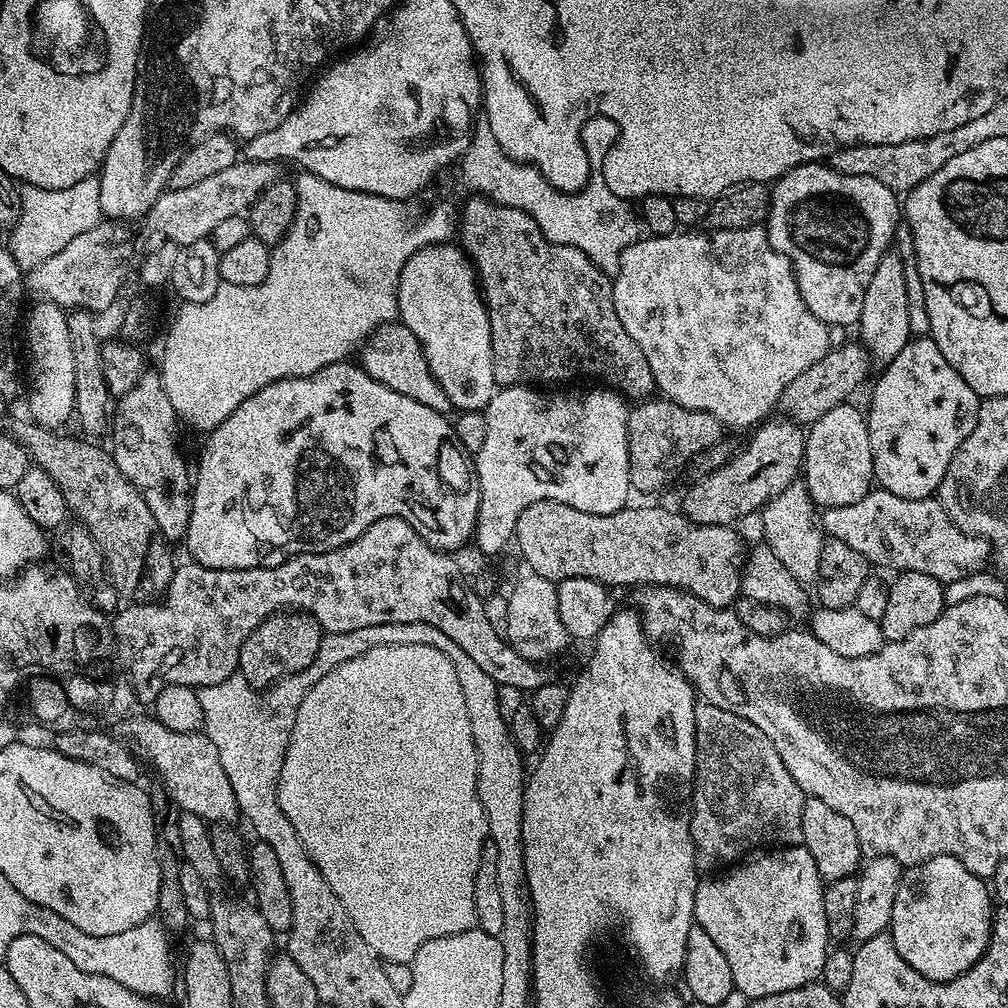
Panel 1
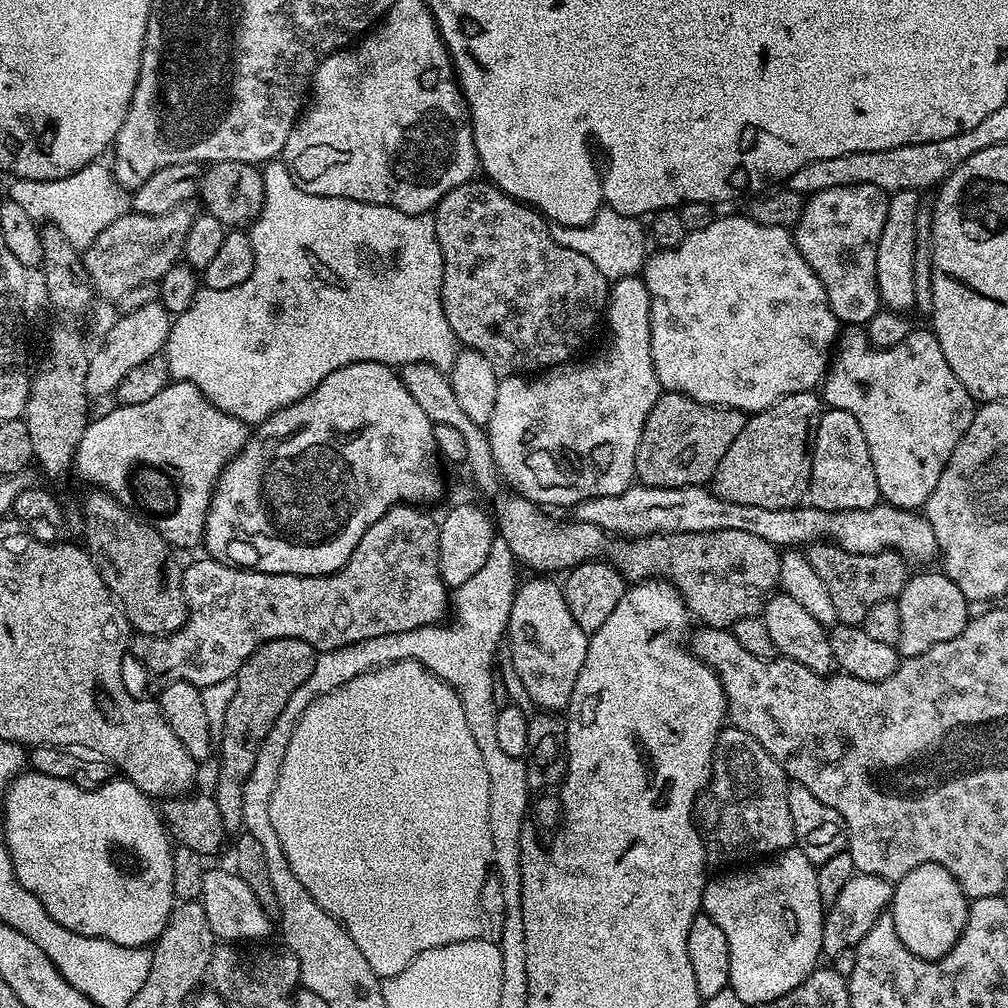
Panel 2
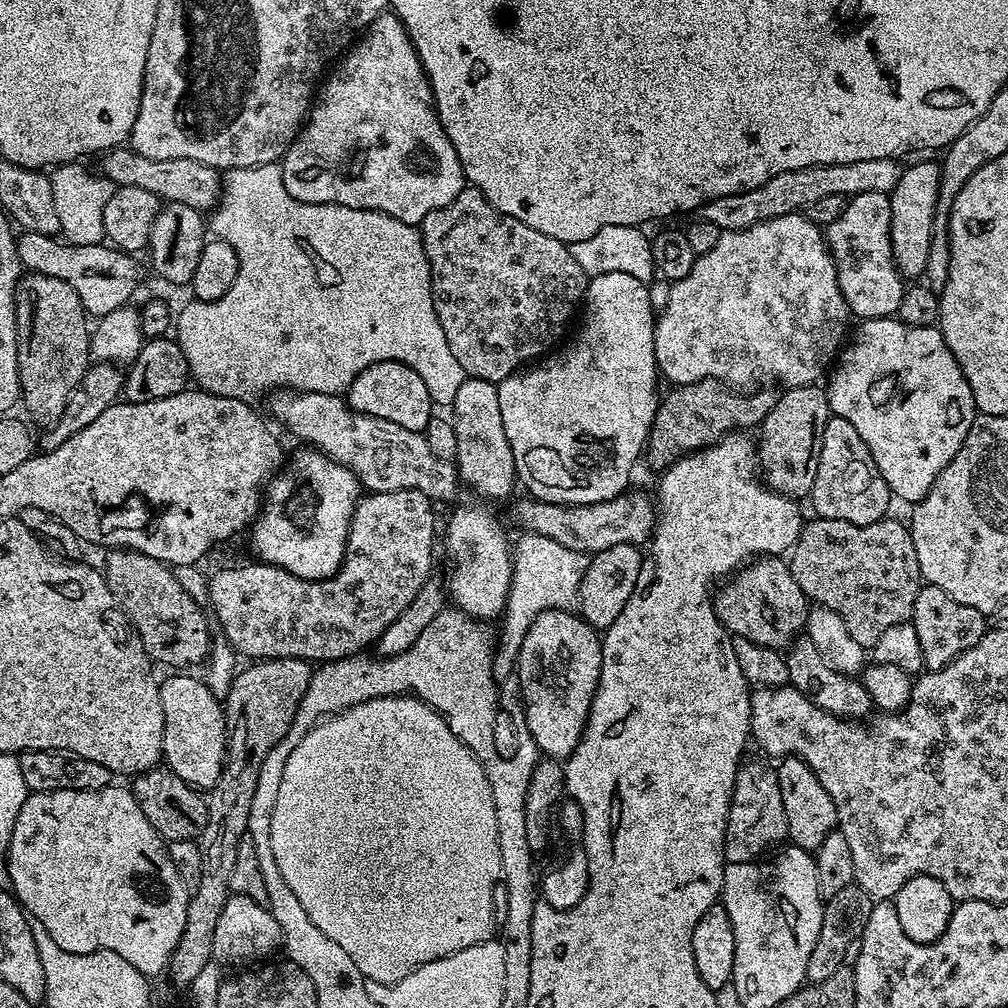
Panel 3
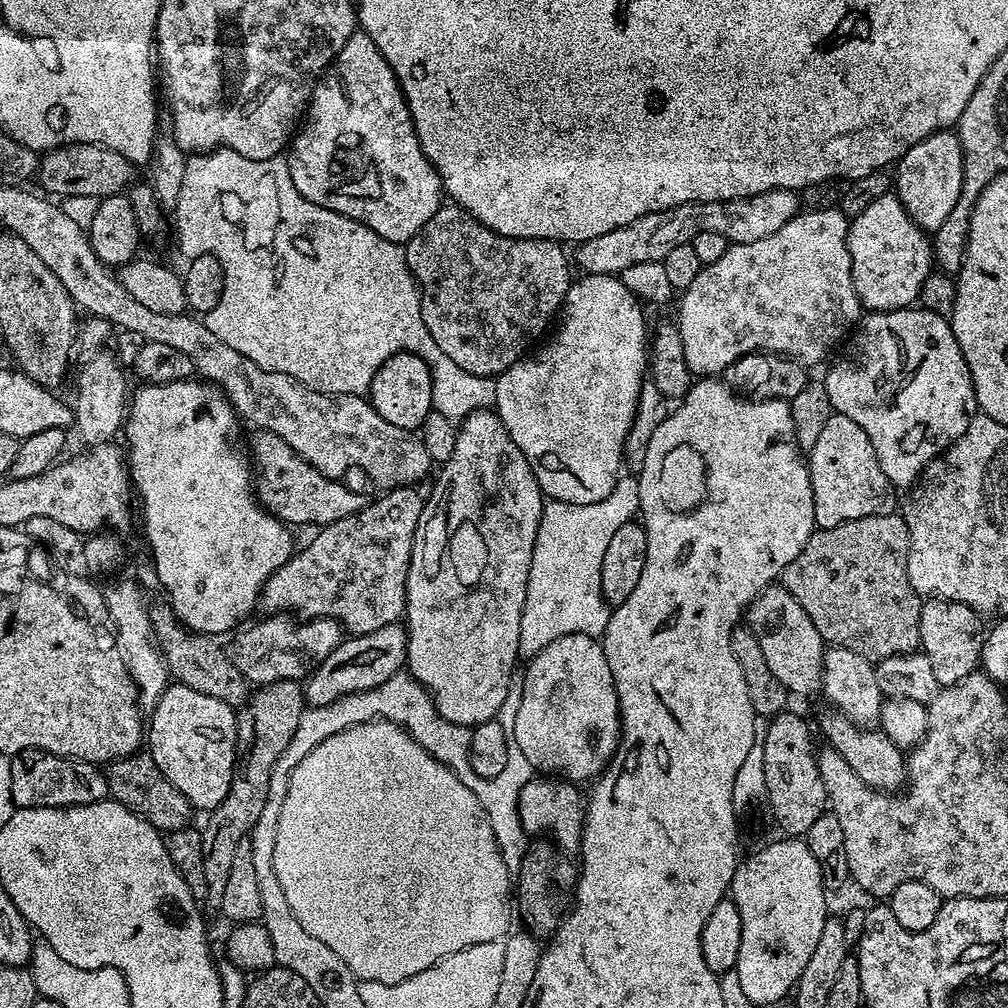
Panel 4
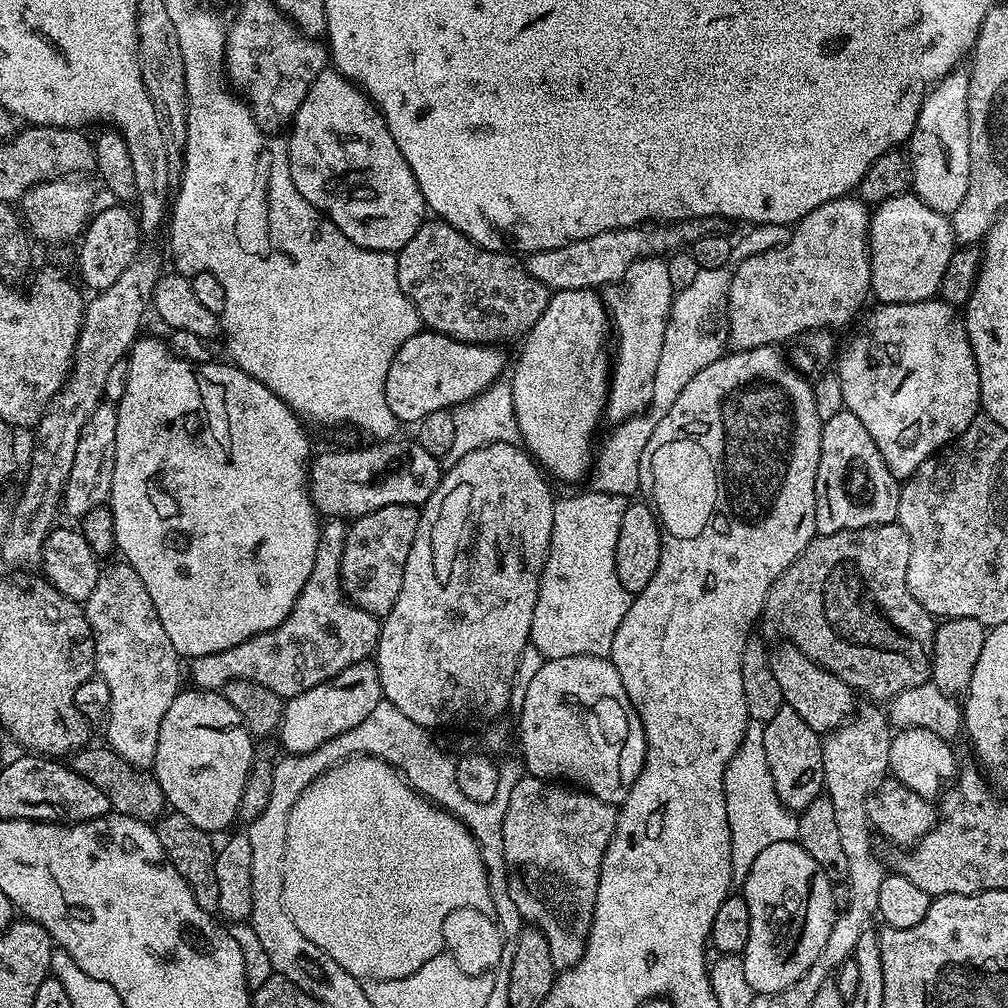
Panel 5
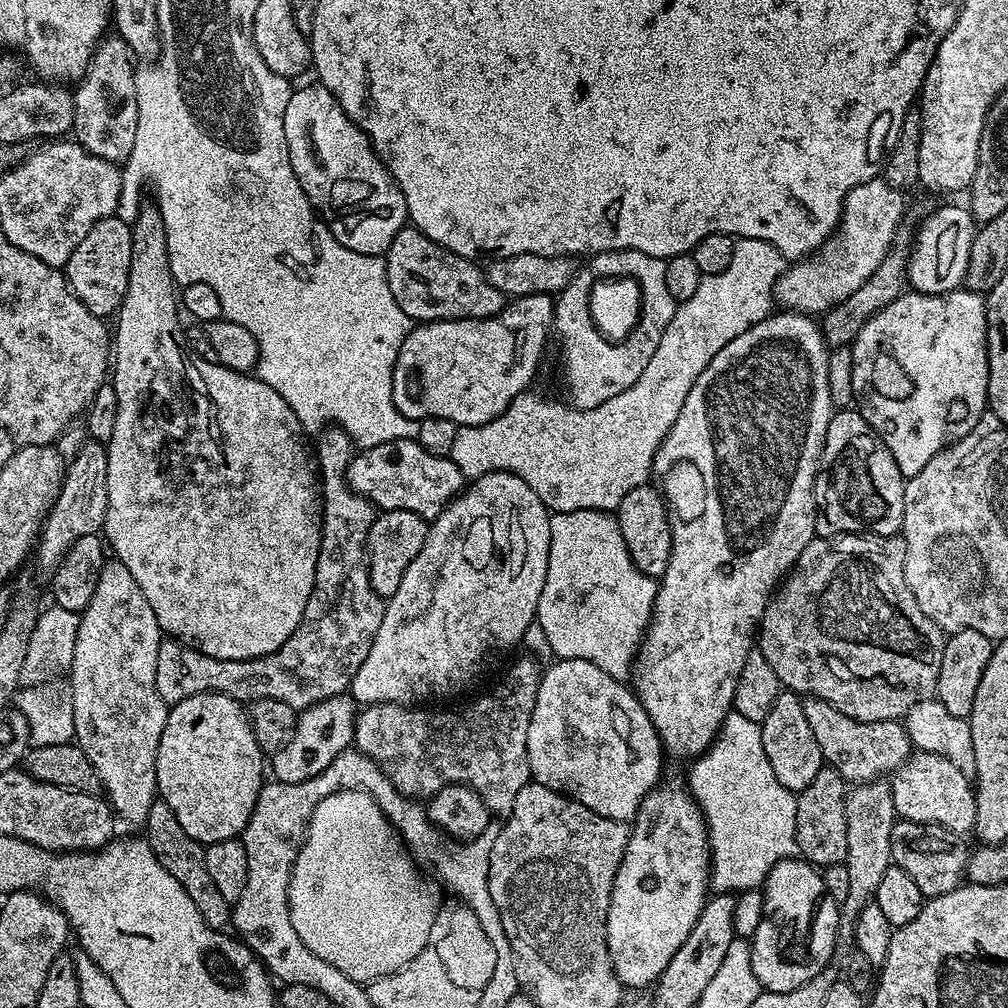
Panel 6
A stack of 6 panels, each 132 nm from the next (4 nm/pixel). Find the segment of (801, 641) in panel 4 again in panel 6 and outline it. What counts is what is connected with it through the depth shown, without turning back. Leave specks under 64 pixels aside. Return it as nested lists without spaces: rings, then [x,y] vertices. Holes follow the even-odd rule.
[[[805,695],[803,702],[806,722],[810,722],[810,730],[814,730],[814,738],[818,738],[818,746],[822,750],[825,761],[831,767],[838,769],[845,781],[853,785],[866,784],[870,780],[879,780],[889,774],[899,773],[902,765],[914,751],[908,732],[900,720],[864,724],[861,720],[842,714],[842,710],[830,706],[817,696]]]

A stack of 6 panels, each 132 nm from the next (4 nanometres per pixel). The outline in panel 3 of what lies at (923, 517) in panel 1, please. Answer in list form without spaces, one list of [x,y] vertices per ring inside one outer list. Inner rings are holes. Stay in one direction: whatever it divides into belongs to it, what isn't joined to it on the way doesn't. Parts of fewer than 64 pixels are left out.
[[[288,390],[277,396],[280,397],[272,404],[271,419],[276,419],[300,442],[315,448],[317,452],[325,452],[331,460],[347,466],[368,492],[418,490],[434,502],[440,502],[450,499],[456,487],[461,487],[455,463],[434,458],[430,446],[426,446],[423,432],[411,432],[406,430],[406,426],[398,426],[398,422],[353,412],[340,394],[331,396]],[[625,490],[606,502],[597,504],[551,504],[545,500],[527,498],[516,500],[508,516],[525,533],[553,539],[570,551],[595,554],[610,546],[643,545],[651,537],[658,519],[658,508],[653,497],[644,492]]]

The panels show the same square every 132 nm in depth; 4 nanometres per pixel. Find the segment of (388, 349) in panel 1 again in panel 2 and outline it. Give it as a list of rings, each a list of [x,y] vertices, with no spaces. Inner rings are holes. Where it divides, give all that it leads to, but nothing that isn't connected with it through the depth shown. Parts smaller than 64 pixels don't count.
[[[405,363],[402,368],[402,379],[406,390],[410,390],[410,395],[422,410],[431,418],[433,424],[442,426],[454,426],[454,430],[462,433],[462,438],[466,438],[466,458],[464,464],[472,471],[472,480],[476,485],[475,491],[488,492],[488,497],[496,496],[500,488],[496,488],[496,463],[490,450],[490,438],[487,431],[481,425],[470,422],[470,418],[462,411],[462,405],[458,403],[458,398],[454,398],[451,379],[441,369],[429,364]]]

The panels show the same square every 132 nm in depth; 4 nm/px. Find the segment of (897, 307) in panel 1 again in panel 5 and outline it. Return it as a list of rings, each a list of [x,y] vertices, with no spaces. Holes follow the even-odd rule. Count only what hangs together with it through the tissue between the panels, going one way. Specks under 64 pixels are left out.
[[[953,71],[924,98],[912,135],[906,144],[912,165],[911,191],[930,210],[950,214],[962,206],[970,186],[970,126],[968,125],[968,76]]]

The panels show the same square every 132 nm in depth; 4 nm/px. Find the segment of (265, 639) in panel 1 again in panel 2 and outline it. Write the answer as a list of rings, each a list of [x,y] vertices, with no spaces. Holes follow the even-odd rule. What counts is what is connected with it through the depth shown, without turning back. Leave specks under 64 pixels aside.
[[[278,638],[258,646],[250,658],[235,674],[236,689],[234,698],[228,703],[224,715],[224,726],[218,736],[218,756],[220,752],[220,777],[216,780],[214,799],[224,819],[225,829],[239,825],[242,821],[242,790],[246,778],[250,778],[250,770],[254,770],[254,762],[258,758],[258,750],[270,734],[274,722],[286,710],[286,702],[290,702],[290,694],[314,674],[317,651],[298,638]]]

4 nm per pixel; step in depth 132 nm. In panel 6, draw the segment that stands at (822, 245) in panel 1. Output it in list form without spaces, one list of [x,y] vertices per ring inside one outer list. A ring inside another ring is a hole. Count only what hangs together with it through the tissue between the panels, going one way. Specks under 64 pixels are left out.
[[[948,204],[937,212],[936,209],[929,211],[919,223],[920,228],[918,224],[908,259],[907,287],[922,294],[957,291],[964,283],[966,266],[970,262],[970,248],[976,237],[977,221],[967,207]]]

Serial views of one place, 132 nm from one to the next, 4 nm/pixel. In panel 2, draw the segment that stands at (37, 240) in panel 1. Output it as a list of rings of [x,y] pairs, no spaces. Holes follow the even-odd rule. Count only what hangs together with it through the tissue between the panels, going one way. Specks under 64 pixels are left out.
[[[102,162],[90,163],[66,178],[57,180],[13,179],[11,183],[11,200],[18,202],[18,206],[22,206],[26,214],[30,214],[33,222],[58,226],[58,230],[66,234],[70,246],[78,250],[89,248],[94,238],[98,238],[98,234],[102,234],[102,230],[106,230],[110,222],[117,220],[130,204],[129,197],[117,184],[111,167]]]

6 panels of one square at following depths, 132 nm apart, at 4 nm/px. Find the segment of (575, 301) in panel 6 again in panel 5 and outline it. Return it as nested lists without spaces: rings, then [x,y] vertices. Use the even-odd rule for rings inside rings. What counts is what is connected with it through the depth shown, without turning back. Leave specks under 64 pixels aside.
[[[653,254],[635,260],[609,292],[612,293],[606,296],[606,307],[615,335],[616,332],[620,335],[620,345],[614,348],[614,369],[610,376],[606,416],[612,419],[613,425],[618,425],[641,415],[651,405],[656,392],[654,373],[658,370],[662,338],[666,334],[666,322],[670,318],[674,295],[667,259]]]

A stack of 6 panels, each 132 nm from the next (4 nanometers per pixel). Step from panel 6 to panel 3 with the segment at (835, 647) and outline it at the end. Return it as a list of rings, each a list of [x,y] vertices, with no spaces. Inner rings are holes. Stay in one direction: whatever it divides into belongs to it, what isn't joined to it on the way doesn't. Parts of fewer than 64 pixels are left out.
[[[812,518],[812,521],[805,523],[800,529],[800,537],[797,538],[795,546],[790,549],[790,555],[787,557],[786,563],[788,568],[794,574],[794,582],[798,582],[798,586],[802,586],[805,596],[813,605],[829,608],[834,610],[842,618],[842,622],[846,622],[846,630],[850,634],[850,638],[854,638],[854,642],[871,646],[878,642],[878,638],[882,638],[882,633],[888,630],[890,626],[896,626],[911,621],[912,611],[914,610],[914,598],[918,598],[922,581],[920,571],[918,570],[918,554],[914,554],[914,542],[912,541],[912,533],[909,525],[904,524],[900,520],[892,520],[893,518],[885,518],[878,522],[870,522],[866,526],[858,526],[854,522],[842,522],[841,520],[821,520]]]

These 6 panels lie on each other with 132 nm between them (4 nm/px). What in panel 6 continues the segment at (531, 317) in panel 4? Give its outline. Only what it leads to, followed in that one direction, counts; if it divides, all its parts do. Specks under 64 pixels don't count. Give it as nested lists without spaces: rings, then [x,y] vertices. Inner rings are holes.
[[[411,226],[399,228],[384,256],[390,294],[413,322],[481,320],[503,310],[506,297],[490,286],[485,269],[475,260],[454,254]]]

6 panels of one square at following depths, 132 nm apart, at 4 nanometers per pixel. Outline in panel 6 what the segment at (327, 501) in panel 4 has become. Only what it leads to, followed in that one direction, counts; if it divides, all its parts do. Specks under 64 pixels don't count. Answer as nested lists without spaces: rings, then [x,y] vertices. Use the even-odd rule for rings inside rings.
[[[417,439],[382,442],[382,446],[359,449],[348,463],[347,477],[348,485],[377,509],[410,510],[429,522],[442,514],[444,507],[460,495],[466,484],[466,477],[458,470],[455,459],[430,454]]]

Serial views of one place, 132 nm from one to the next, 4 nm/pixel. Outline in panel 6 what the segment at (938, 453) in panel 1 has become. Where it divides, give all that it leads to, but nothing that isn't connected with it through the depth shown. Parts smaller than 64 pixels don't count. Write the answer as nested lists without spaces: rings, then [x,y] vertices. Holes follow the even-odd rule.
[[[911,290],[905,291],[890,306],[878,310],[874,318],[870,318],[862,326],[858,338],[850,345],[852,350],[852,361],[854,362],[854,404],[855,407],[866,418],[866,422],[886,442],[886,450],[894,454],[894,462],[898,462],[898,470],[905,478],[918,474],[934,454],[938,454],[949,444],[956,443],[982,418],[988,408],[988,323],[986,322],[986,310],[988,309],[985,297],[978,292],[957,290],[955,292],[943,292],[942,294],[922,294]]]

